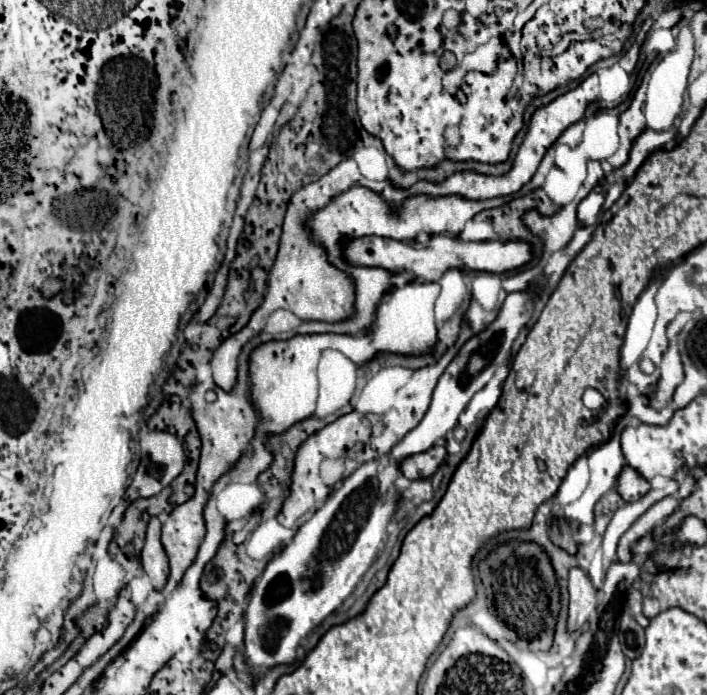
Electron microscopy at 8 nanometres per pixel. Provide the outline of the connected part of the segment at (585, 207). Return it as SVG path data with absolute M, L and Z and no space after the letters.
M596 187L580 205L578 205L578 219L580 219L580 225L592 225L602 209L602 203L604 203L604 193L602 193L602 187Z

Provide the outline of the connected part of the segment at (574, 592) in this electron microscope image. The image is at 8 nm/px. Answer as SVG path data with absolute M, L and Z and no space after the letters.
M570 569L568 593L570 593L570 603L568 603L566 629L578 631L588 621L590 611L596 609L598 603L596 589L592 587L588 575L582 569Z

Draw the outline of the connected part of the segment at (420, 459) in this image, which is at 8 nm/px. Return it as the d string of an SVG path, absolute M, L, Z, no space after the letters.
M432 447L430 451L424 451L424 453L404 459L400 465L400 471L410 481L430 479L438 471L438 467L446 461L446 455L448 453L444 447Z

